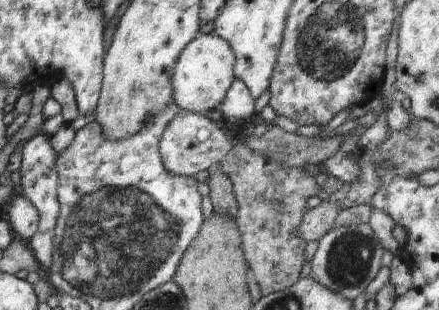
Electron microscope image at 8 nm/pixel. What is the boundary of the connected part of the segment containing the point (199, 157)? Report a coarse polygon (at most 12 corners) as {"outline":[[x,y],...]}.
{"outline":[[179,110],[159,153],[176,176],[219,165],[234,143],[202,113]]}

